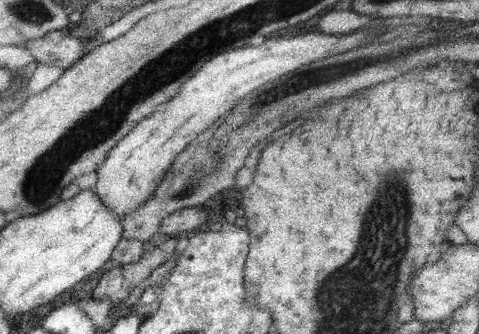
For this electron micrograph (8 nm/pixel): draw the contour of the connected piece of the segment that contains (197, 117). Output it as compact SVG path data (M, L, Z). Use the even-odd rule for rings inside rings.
M311 32L302 35L296 35L289 38L267 39L259 46L247 45L243 48L233 48L229 51L219 53L217 56L208 60L194 73L194 75L179 86L179 91L175 93L166 103L160 105L155 111L141 120L133 130L125 135L114 147L109 151L106 159L99 165L95 174L97 182L95 184L95 195L103 201L105 207L109 207L111 211L117 215L123 216L139 209L139 205L147 202L151 197L151 193L155 191L155 187L161 183L165 173L171 169L173 159L187 148L187 145L195 146L195 140L199 134L205 132L209 126L216 122L225 112L229 112L241 98L247 96L247 93L267 84L269 81L277 79L277 76L289 74L291 70L299 68L304 64L347 52L355 46L359 46L361 42L370 42L375 38L375 32L363 32L363 34L351 34L351 36L343 35L327 35L322 32Z

